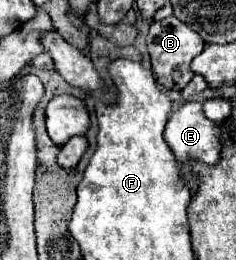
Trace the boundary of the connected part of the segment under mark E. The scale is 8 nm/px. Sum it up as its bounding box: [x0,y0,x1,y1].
[164,102,220,192]

